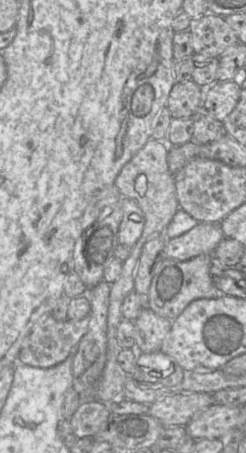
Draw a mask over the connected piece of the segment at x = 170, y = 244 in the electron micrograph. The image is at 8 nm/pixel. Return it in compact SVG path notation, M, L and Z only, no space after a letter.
M199 222L188 232L166 239L163 257L187 261L202 254L213 254L223 239L224 234L219 223Z

